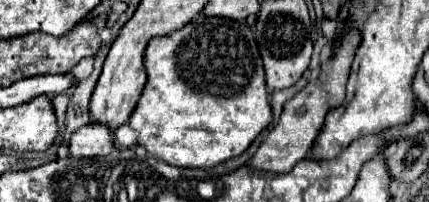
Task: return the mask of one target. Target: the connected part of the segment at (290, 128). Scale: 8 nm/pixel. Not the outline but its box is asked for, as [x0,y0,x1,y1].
[247,30,361,172]

